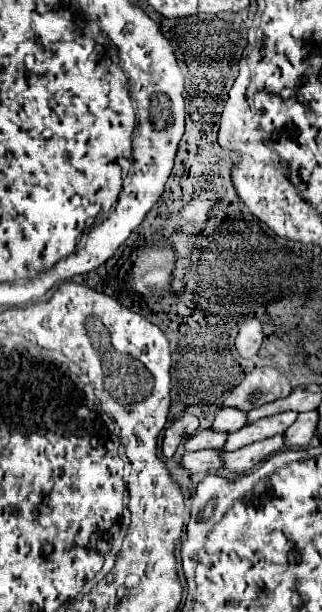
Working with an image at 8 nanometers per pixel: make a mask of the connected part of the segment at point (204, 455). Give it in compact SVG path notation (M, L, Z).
M202 449L196 453L186 453L182 457L182 465L190 473L208 473L208 471L220 471L224 463L220 461L224 449Z

